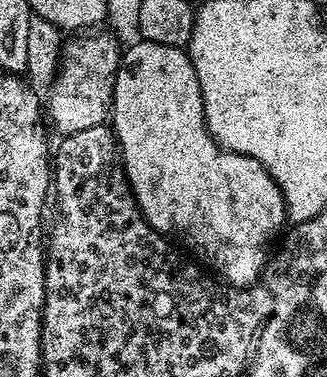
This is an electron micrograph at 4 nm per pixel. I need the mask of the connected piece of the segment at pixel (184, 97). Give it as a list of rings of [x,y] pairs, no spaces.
[[[145,40],[125,47],[114,81],[112,129],[122,169],[126,172],[126,183],[147,224],[171,239],[179,238],[195,254],[193,257],[223,283],[239,288],[253,286],[268,261],[268,250],[262,246],[273,240],[277,226],[287,225],[284,196],[255,158],[223,150],[208,132],[200,80],[183,47]]]

